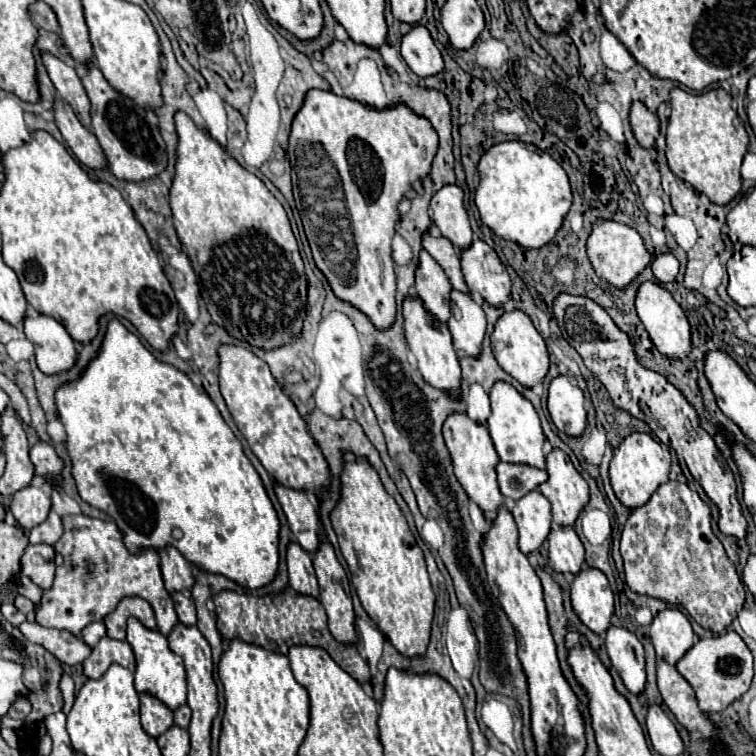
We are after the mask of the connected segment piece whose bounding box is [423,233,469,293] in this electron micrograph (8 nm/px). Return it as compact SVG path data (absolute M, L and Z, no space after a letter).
M429 233L423 237L423 249L443 267L445 275L449 277L453 289L461 291L461 293L469 293L463 273L461 273L461 261L459 261L459 251L451 245L451 241L439 237L431 237Z

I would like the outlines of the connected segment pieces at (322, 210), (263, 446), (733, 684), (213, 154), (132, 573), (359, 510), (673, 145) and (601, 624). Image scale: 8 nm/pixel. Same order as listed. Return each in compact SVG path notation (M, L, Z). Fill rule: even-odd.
M311 89L305 95L305 103L301 107L301 111L297 113L297 117L293 119L293 129L291 129L291 137L289 137L289 159L291 159L291 179L293 179L293 195L295 195L295 205L297 211L301 215L303 221L303 229L315 259L317 269L327 277L333 293L337 299L351 303L355 309L359 309L361 313L365 313L369 317L369 321L375 325L375 329L389 329L395 321L395 313L397 313L397 305L395 305L395 271L393 271L393 259L391 259L391 241L395 235L395 225L401 221L401 213L399 213L399 203L401 199L407 197L407 193L415 187L417 181L423 181L429 175L431 169L431 161L437 153L437 133L435 129L429 125L429 121L425 117L417 117L413 115L407 107L399 105L399 107L391 107L391 109L383 109L383 111L375 111L367 105L361 105L359 101L351 101L347 97L339 97L331 91L319 91L319 89Z
M219 345L219 387L227 409L239 431L245 435L251 451L277 483L305 489L309 493L329 483L329 469L321 449L309 435L297 407L283 393L265 361L245 347Z
M727 631L725 635L699 639L677 661L677 669L693 687L699 701L699 709L703 713L717 713L723 711L749 689L753 679L753 655L749 653L749 647L735 631Z
M175 113L175 177L169 189L173 223L197 273L201 297L217 325L231 337L263 349L293 341L303 329L307 311L307 279L295 235L283 205L269 193L265 183L241 167L209 133L199 129L187 113Z
M65 515L63 527L65 533L55 543L55 551L59 551L65 561L57 567L53 585L43 591L37 609L37 623L69 631L81 639L81 629L109 615L123 597L141 597L151 603L157 617L157 629L163 635L169 635L179 619L173 599L161 579L157 551L147 547L135 555L129 553L115 521L101 521L87 515Z
M343 451L341 495L329 519L351 571L351 583L369 617L399 653L407 657L425 655L433 623L435 593L429 583L423 551L399 505L385 491L377 471L367 459L359 459L351 451Z
M683 89L671 91L671 115L667 127L667 161L669 169L705 193L713 203L729 203L741 189L741 161L747 153L749 135L731 107L731 95L725 89L711 89L707 93L687 93Z
M583 569L575 575L571 585L573 611L593 633L605 635L611 627L611 615L615 611L613 601L609 581L599 569Z

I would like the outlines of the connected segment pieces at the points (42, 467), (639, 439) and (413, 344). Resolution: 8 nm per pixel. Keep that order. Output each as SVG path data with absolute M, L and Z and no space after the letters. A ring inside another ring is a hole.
M37 441L31 447L31 461L33 461L35 469L37 469L37 475L43 475L43 477L53 475L57 481L61 481L63 463L61 463L61 459L57 457L55 449L49 443Z
M631 433L629 437L625 437L625 441L619 445L609 465L611 487L617 499L629 509L637 509L645 505L653 495L653 491L665 481L669 481L669 471L671 471L669 449L665 449L659 441L655 441L647 433Z
M417 297L405 299L403 317L405 317L405 339L407 339L407 345L409 345L411 353L417 357L419 371L421 371L423 379L429 385L433 385L435 389L441 389L441 391L449 393L449 397L459 399L461 367L459 367L459 359L457 359L455 349L453 349L453 341L451 341L451 333L449 333L447 325L437 321L437 319L433 319L423 309L421 299L417 299Z

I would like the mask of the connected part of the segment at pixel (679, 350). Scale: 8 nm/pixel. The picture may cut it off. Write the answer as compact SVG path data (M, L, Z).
M643 283L637 293L637 315L643 321L651 341L655 343L657 351L669 359L685 359L691 353L691 327L685 317L685 311L673 299L673 295L657 283Z

